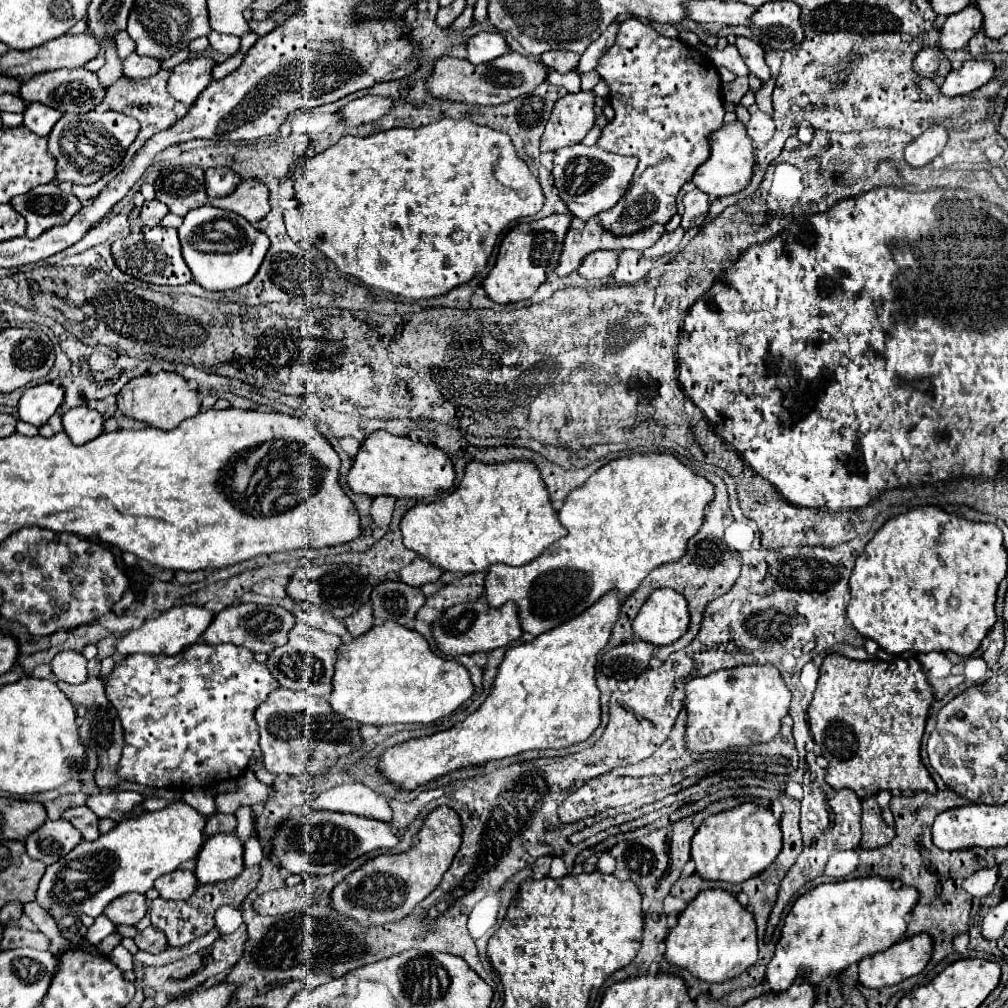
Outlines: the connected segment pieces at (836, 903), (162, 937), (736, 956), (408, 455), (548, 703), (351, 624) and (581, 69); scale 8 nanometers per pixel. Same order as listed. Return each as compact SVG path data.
M866 876L820 884L802 894L788 912L776 954L766 968L766 984L772 992L788 990L798 974L818 984L830 974L858 964L864 956L882 952L904 938L906 916L918 904L918 892L912 886L894 888L892 880Z
M148 926L146 930L138 932L138 934L134 936L134 942L136 942L136 946L138 946L140 950L146 950L146 952L150 952L150 954L158 954L158 952L162 952L162 950L168 948L166 934L164 934L162 930L154 928L154 926Z
M722 888L700 892L680 914L678 926L666 938L666 960L690 970L706 982L724 982L740 976L758 958L756 922L736 896Z
M386 430L372 432L354 456L352 470L348 474L348 486L356 494L394 496L394 498L426 498L440 490L452 488L456 478L454 462L450 456L434 444L416 442L408 436L394 436Z
M608 592L594 606L586 608L580 616L556 626L554 630L536 636L528 644L510 648L498 668L494 688L486 702L464 722L458 722L450 730L436 732L426 738L414 738L406 744L398 744L384 752L380 760L382 774L398 784L402 790L414 790L442 774L450 774L464 766L482 766L488 760L516 756L526 750L542 748L566 748L576 742L584 742L600 726L600 690L596 686L596 662L600 650L608 644L610 632L618 622L622 608L620 592Z
M364 604L358 612L354 612L350 618L344 620L348 632L352 634L352 638L362 636L364 632L368 632L374 626L374 618L372 618L372 606Z
M614 22L614 24L610 24L608 26L608 30L596 40L596 42L592 42L590 44L590 48L582 54L582 60L580 60L580 64L578 64L578 74L586 74L586 72L590 72L590 70L594 70L596 66L598 66L598 60L612 48L612 44L614 44L614 40L616 40L616 32L618 32L618 24L620 22Z

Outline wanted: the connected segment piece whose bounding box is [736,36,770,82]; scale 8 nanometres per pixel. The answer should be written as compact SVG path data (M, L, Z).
M742 36L736 38L736 48L738 48L740 56L744 58L746 66L750 68L750 74L760 78L762 82L768 82L770 80L770 68L764 60L764 48L760 44L756 44L754 40L742 38Z

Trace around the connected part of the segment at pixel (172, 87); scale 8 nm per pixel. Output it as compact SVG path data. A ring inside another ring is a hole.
M196 56L174 66L168 80L168 92L178 102L194 104L202 90L212 82L210 68L214 68L214 60L206 56Z

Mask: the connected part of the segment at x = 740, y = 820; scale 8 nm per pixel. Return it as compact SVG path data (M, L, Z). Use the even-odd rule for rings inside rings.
M746 802L732 810L708 816L692 838L692 860L696 862L696 872L706 880L724 880L724 882L732 882L732 884L740 884L740 882L764 872L774 862L774 858L778 856L780 850L782 850L782 830L780 830L778 820L774 818L770 808L758 806L754 802Z

